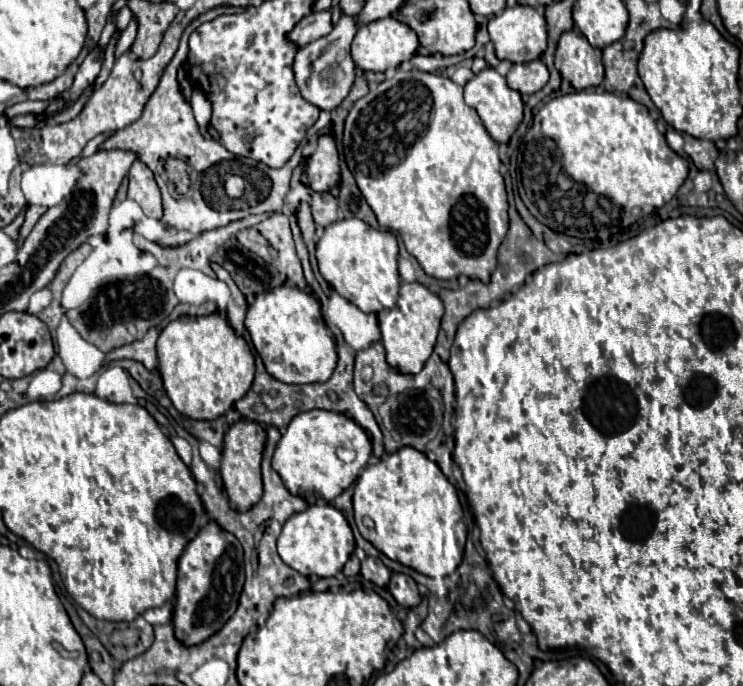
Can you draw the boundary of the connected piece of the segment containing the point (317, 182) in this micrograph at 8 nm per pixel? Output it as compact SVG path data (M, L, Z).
M322 135L318 139L316 151L306 161L306 173L310 187L314 191L330 191L340 181L338 149L332 135Z

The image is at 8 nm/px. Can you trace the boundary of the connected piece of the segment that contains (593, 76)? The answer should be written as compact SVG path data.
M566 31L556 47L556 67L574 89L598 87L604 79L604 65L596 49L578 31Z

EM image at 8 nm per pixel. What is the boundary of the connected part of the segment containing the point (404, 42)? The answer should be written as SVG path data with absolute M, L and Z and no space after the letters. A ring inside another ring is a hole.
M394 17L378 19L368 25L362 25L352 41L352 59L362 71L386 71L390 67L398 67L402 61L408 61L414 57L418 49L418 37L416 33L406 25L400 23Z

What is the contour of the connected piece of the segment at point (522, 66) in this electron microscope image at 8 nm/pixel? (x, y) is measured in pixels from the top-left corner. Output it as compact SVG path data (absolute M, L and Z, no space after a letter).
M540 59L530 61L530 63L516 63L516 65L512 65L506 79L512 89L516 89L524 95L532 95L546 85L548 69Z

